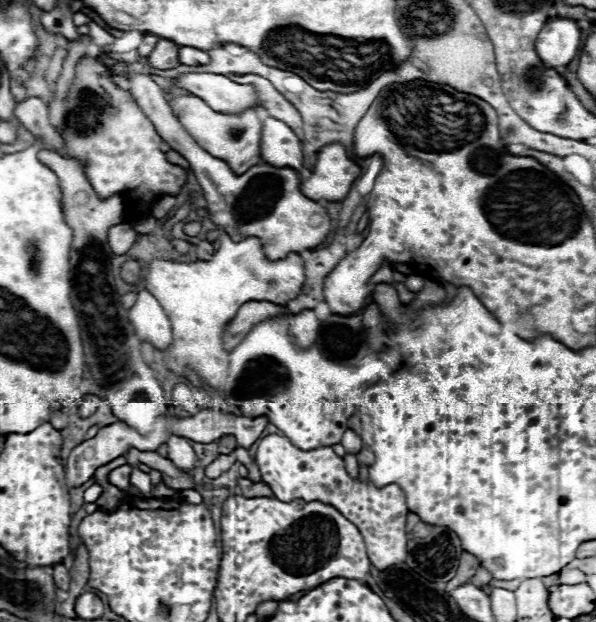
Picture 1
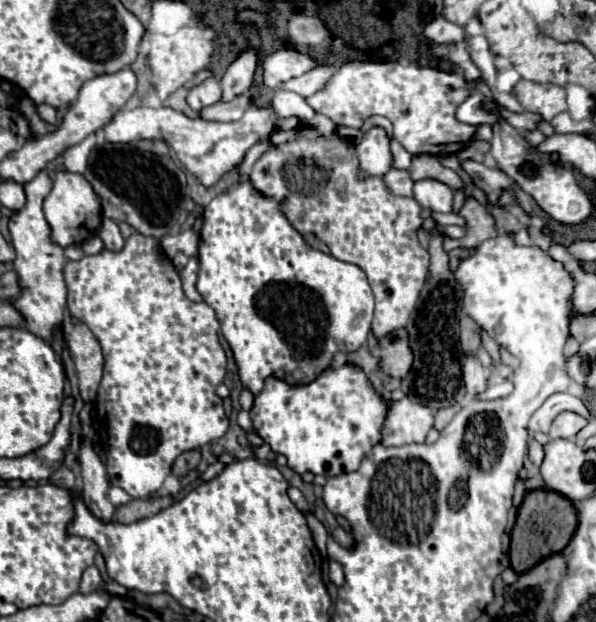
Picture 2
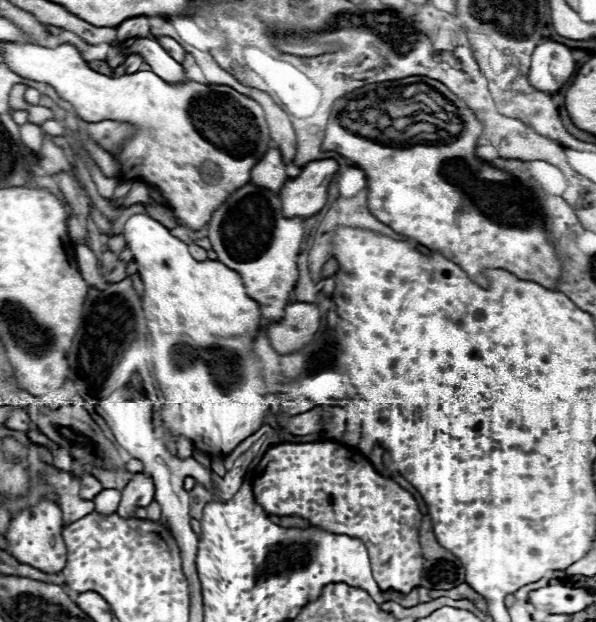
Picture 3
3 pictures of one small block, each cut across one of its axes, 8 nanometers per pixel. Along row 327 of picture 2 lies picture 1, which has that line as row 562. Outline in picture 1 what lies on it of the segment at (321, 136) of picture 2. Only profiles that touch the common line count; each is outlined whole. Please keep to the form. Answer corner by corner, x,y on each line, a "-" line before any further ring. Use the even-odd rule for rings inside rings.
270,434
260,440
260,446
256,450
256,464
260,468
262,482
272,488
278,500
318,500
334,506
342,516
356,524
364,536
370,562
378,570
386,570
406,560
408,506
406,496
398,484
376,488
370,480
362,482
358,478
350,478
344,460
330,446
320,446
304,452
296,448
286,436
278,434

